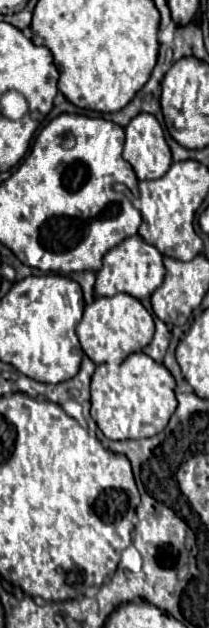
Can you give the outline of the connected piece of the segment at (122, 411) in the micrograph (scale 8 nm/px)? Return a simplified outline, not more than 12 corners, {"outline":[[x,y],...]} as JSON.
{"outline":[[143,352],[91,378],[111,440],[159,434],[177,408],[171,372]]}

